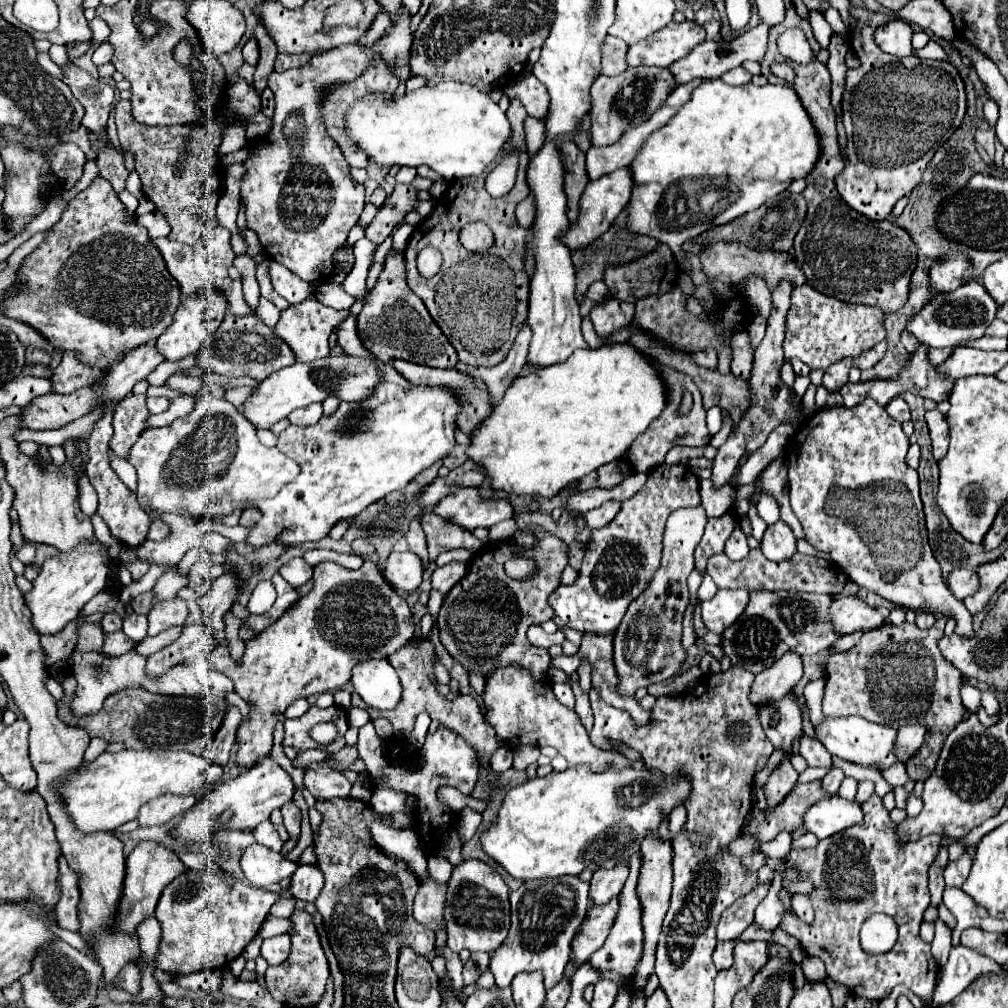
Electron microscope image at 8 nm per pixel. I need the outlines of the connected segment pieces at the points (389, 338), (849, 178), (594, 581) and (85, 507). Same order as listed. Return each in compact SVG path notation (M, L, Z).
M388 250L378 284L374 286L370 298L364 302L364 308L358 314L358 332L364 346L384 362L400 358L432 368L456 368L458 356L454 346L446 336L442 336L442 330L428 314L424 302L408 288L404 250Z
M852 6L850 14L856 18L856 26L850 32L850 48L862 64L846 72L842 112L848 134L848 164L836 180L836 188L844 202L856 212L870 220L886 220L894 204L920 184L928 162L940 146L960 128L966 116L966 86L958 68L946 60L924 60L918 56L896 58L882 52L874 42L874 32L890 20L886 12L870 12L864 6Z
M662 464L656 472L650 472L646 488L642 488L634 500L626 500L608 526L592 530L578 580L572 586L560 586L558 592L550 596L550 606L556 616L580 634L612 636L630 602L648 588L658 570L668 516L688 506L700 506L698 478L688 466Z
M86 476L80 480L78 506L80 506L80 510L86 512L88 516L96 514L96 508L98 508L98 498L94 496L94 488L90 488L90 484L86 484Z

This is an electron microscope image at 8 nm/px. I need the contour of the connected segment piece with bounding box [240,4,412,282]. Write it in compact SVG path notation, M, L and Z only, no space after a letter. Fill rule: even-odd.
M404 4L398 6L396 14L392 16L392 26L372 44L350 44L346 48L336 48L336 52L326 52L322 56L314 56L306 66L286 72L274 72L268 78L268 88L274 92L276 110L272 116L272 130L260 138L258 142L250 144L250 158L244 162L248 172L242 182L242 198L246 202L246 222L248 228L252 228L260 244L266 248L268 254L272 254L274 260L290 268L294 274L298 274L306 282L322 282L330 278L334 272L334 252L344 248L348 232L352 226L356 226L360 212L364 208L364 186L358 184L350 176L350 164L346 162L340 146L328 136L326 122L322 118L322 98L326 98L328 90L334 84L348 84L366 74L374 60L382 58L390 72L400 80L406 82L410 78L410 44L412 44L412 30L410 30L412 14Z

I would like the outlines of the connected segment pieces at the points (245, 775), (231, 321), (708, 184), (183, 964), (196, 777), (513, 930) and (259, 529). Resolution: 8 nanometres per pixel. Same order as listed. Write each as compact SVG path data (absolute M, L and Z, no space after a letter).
M264 758L262 762L258 762L254 768L238 774L238 778L230 778L224 780L222 784L214 786L208 794L204 794L204 798L186 812L184 820L178 824L176 828L176 836L184 838L188 844L202 844L202 842L210 842L214 838L214 832L222 830L216 824L216 818L220 816L220 812L224 810L232 810L234 818L232 818L232 828L254 828L258 826L262 820L270 818L270 814L274 810L280 810L284 804L288 804L294 796L294 782L290 778L290 774L274 760Z
M226 312L226 318L218 328L212 344L200 348L200 358L196 366L226 376L250 376L256 380L264 380L266 376L294 362L296 362L296 354L290 350L290 346L280 336L276 336L274 328L266 326L256 314L232 316L230 312Z
M706 80L692 92L690 104L686 104L686 108L682 108L682 112L678 112L664 128L654 132L642 152L634 158L630 166L634 172L634 192L630 198L628 230L654 236L658 242L668 244L678 258L680 246L686 240L760 208L766 200L788 190L792 180L806 178L814 170L820 154L822 144L818 132L792 88L774 84L728 86L720 80Z
M186 870L162 890L156 906L156 918L162 926L156 968L172 975L216 970L228 966L252 942L280 894L254 888L230 874L228 878L232 884L216 872Z
M120 750L104 752L92 764L86 764L78 774L60 780L58 792L66 800L66 808L74 824L82 832L116 830L120 824L134 820L138 810L148 800L164 794L196 796L208 786L222 780L224 768L202 756L176 750Z
M578 876L526 880L518 890L514 890L510 894L510 904L512 904L512 926L510 926L508 938L502 942L502 946L494 952L494 956L490 960L490 972L494 974L498 988L506 988L516 974L540 970L544 974L544 988L550 990L562 978L562 972L564 972L564 968L570 960L572 938L576 936L582 920L586 918L586 910L588 910L588 904L590 904L588 884L582 882Z
M380 384L370 396L358 402L342 402L332 416L322 416L314 426L288 426L278 436L276 448L298 462L302 472L274 498L258 500L258 504L252 504L258 506L264 516L252 528L248 544L256 548L268 542L296 546L302 542L320 540L338 520L354 518L372 502L388 496L394 490L402 490L422 470L430 468L434 462L446 458L454 450L460 412L462 400L450 386L418 384L412 390L404 390L398 384Z

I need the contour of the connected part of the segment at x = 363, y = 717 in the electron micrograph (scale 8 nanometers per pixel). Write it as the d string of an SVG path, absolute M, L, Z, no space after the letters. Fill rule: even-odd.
M350 708L350 710L348 710L348 722L350 722L350 726L360 728L360 726L364 726L368 720L370 720L370 718L368 718L368 712L366 712L366 710L362 710L362 708Z

